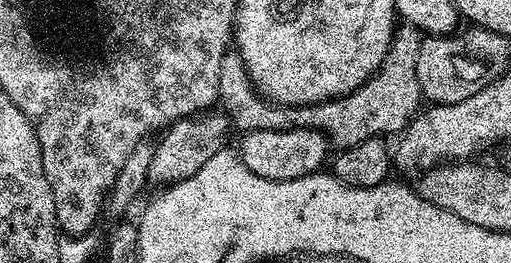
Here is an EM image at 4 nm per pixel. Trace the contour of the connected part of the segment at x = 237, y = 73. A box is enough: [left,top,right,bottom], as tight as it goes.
[218,26,424,149]

